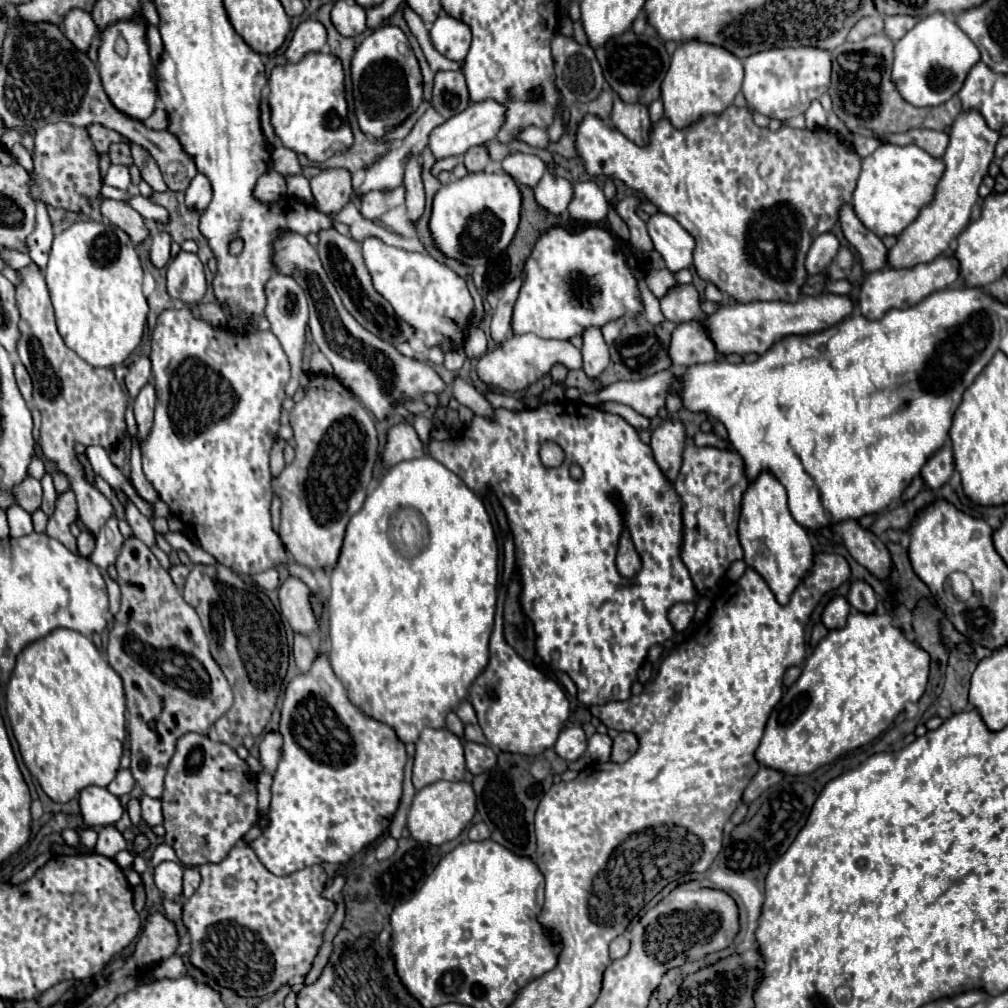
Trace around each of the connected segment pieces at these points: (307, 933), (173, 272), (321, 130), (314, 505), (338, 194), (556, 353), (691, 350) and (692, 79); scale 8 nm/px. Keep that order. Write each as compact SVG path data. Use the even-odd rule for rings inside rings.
M240 841L218 865L200 867L200 889L182 905L182 923L190 935L188 967L198 969L220 989L232 989L238 997L268 997L294 977L310 971L322 945L322 933L336 911L336 903L322 897L328 875L322 865L310 865L290 875L272 875L256 857L254 849Z
M180 251L168 265L166 287L170 297L184 301L186 305L198 303L206 293L204 263L196 253Z
M308 53L298 63L286 63L272 69L268 79L270 123L274 135L284 147L306 155L312 163L322 163L332 155L340 155L352 145L348 125L348 105L344 97L344 71L334 55Z
M314 375L306 395L290 411L296 437L296 457L272 479L272 491L280 499L280 539L296 563L316 569L334 565L344 529L366 499L372 469L378 455L378 439L372 415L336 377Z
M324 169L320 173L320 195L314 195L314 207L322 213L336 215L350 203L352 175L344 169Z
M532 333L526 335L512 335L510 339L506 339L504 343L496 345L494 349L490 349L488 353L484 353L478 361L478 377L492 389L496 391L524 391L528 389L530 383L534 383L536 379L540 379L542 375L550 373L550 369L556 363L564 363L568 369L580 369L582 367L582 355L580 351L568 343L568 341L558 341L558 339L540 339Z
M694 319L680 323L672 331L668 355L672 365L690 367L696 363L712 363L716 359L716 347L712 347L712 341L704 335L704 325Z
M684 43L672 55L670 69L662 81L664 117L676 127L686 129L706 115L722 115L742 87L742 61L720 47L704 47L704 43Z

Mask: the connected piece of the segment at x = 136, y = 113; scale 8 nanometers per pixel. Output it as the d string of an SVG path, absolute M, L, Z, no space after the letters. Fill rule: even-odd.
M130 19L130 21L118 21L110 27L106 27L100 35L100 47L98 47L98 61L100 61L100 79L102 87L110 99L110 103L124 115L146 121L158 103L156 95L156 83L152 83L152 61L148 55L148 43L146 43L146 21L144 19ZM118 37L124 37L128 43L128 55L120 57L114 51L114 43Z

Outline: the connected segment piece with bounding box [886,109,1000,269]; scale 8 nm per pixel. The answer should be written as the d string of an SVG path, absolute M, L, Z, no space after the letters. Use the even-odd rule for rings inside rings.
M960 111L950 127L950 143L944 153L946 169L938 181L936 197L930 205L926 205L920 215L898 235L896 245L888 251L886 259L892 269L910 269L920 263L930 263L938 255L948 251L948 245L954 237L964 231L970 223L972 205L978 201L978 187L982 177L988 173L988 165L994 157L994 147L1000 139L1000 133L990 129L984 117L976 111Z

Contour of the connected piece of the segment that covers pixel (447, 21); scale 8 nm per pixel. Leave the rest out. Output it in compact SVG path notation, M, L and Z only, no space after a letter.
M440 15L430 27L430 39L434 49L444 57L452 61L464 61L472 35L464 23L452 19L450 15Z

